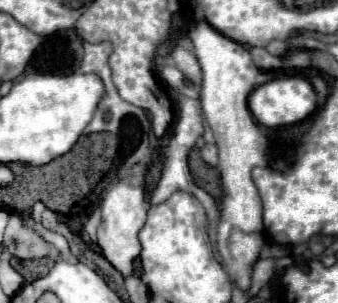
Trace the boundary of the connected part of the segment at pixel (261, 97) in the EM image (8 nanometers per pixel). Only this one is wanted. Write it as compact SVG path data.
M285 76L285 78L275 78L265 84L261 84L253 94L249 94L249 110L255 116L255 120L265 126L265 128L281 128L281 126L291 126L297 124L305 118L309 118L317 108L317 94L309 80L301 76Z

